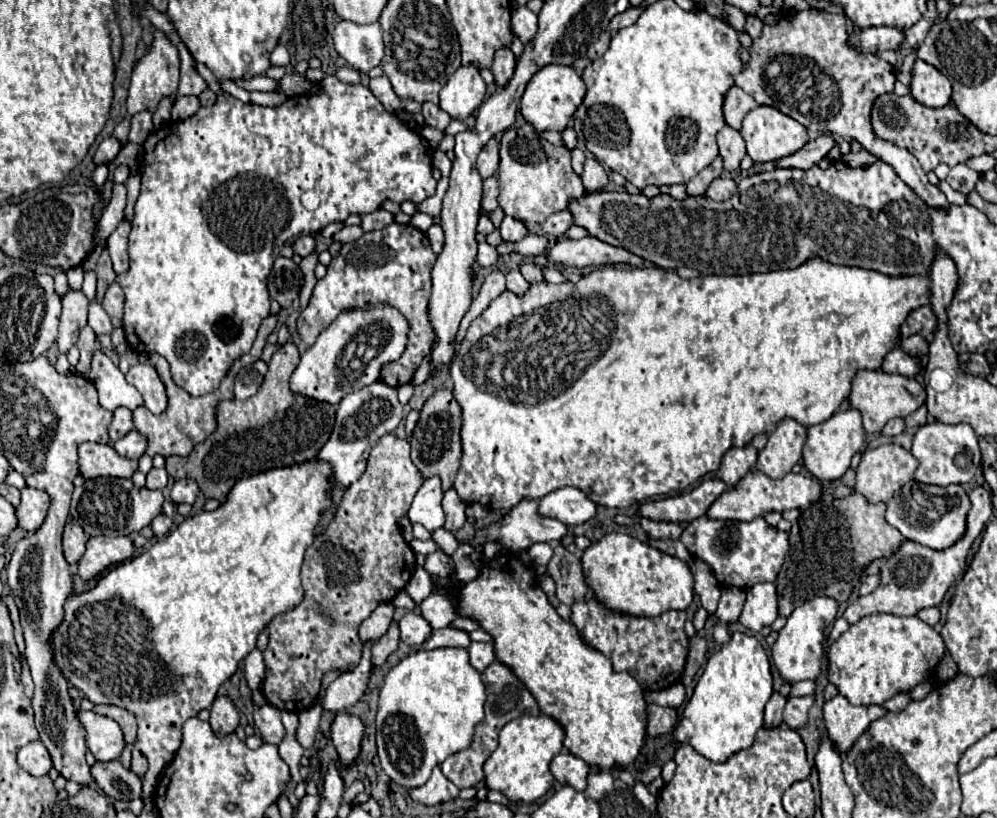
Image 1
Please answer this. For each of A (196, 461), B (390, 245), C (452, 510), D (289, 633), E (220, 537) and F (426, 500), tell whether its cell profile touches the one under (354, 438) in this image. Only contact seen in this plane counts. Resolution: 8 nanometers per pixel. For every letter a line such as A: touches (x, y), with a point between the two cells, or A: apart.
A: touches (330, 432)
B: touches (387, 383)
C: apart
D: touches (367, 459)
E: touches (330, 470)
F: apart

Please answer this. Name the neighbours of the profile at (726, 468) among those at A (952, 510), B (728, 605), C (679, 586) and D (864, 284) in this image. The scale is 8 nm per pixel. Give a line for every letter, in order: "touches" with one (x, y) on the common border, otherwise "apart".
A: apart
B: apart
C: apart
D: touches (726, 451)

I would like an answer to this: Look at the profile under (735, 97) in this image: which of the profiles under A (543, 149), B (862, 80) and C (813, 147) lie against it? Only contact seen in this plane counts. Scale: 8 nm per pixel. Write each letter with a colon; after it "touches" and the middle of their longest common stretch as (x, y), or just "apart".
A: apart
B: touches (746, 93)
C: apart

